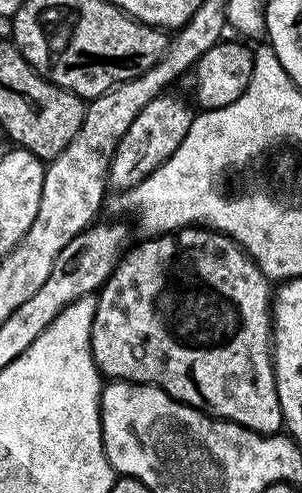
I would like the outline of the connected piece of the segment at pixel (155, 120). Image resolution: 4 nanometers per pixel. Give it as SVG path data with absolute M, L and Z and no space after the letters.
M161 94L146 102L146 106L138 110L138 118L130 122L130 130L122 134L108 167L108 184L111 187L123 190L142 182L142 178L158 170L158 166L162 166L162 162L166 162L166 158L170 158L174 150L178 150L182 138L186 138L186 130L190 130L194 108L189 101L188 105L182 97L172 95Z

